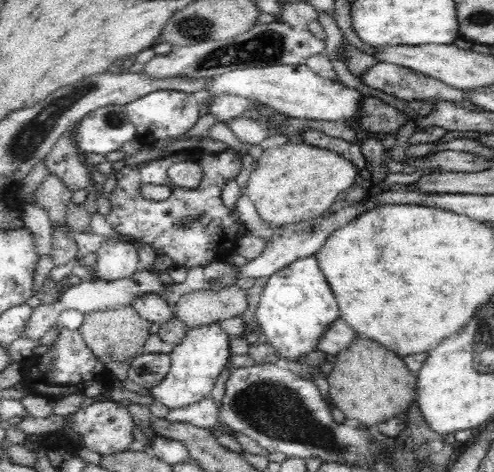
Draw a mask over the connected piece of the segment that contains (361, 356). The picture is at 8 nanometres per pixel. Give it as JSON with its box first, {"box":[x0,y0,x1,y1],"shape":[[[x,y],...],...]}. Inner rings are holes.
{"box":[326,338,418,427],"shape":[[[357,338],[351,348],[335,354],[333,364],[333,369],[326,376],[330,387],[329,398],[348,420],[376,427],[389,418],[404,414],[417,400],[418,373],[409,371],[397,354],[385,350],[377,342]]]}

